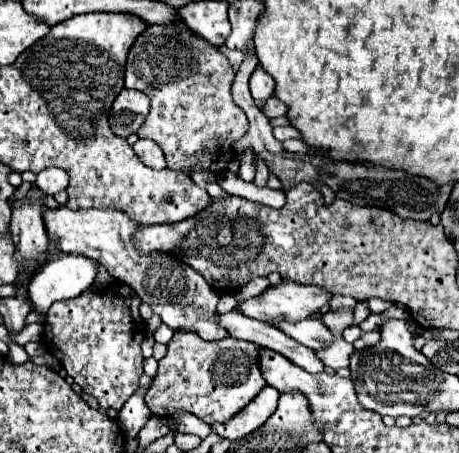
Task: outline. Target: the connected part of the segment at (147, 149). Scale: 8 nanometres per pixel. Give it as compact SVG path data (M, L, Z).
M138 139L138 141L134 143L134 151L136 151L136 155L140 157L140 161L146 163L148 167L156 170L162 170L166 167L162 149L160 149L156 143L152 143L150 139Z

